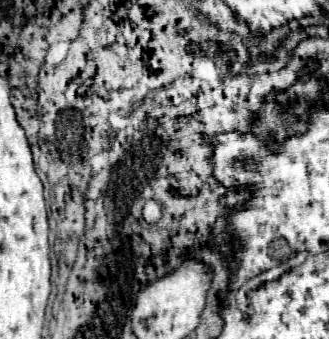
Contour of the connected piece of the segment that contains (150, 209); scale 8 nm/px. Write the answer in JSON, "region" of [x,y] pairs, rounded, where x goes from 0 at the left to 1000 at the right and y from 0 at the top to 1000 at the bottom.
{"region":[[[444,590],[432,619],[438,649],[486,649],[486,602],[474,590]]]}

